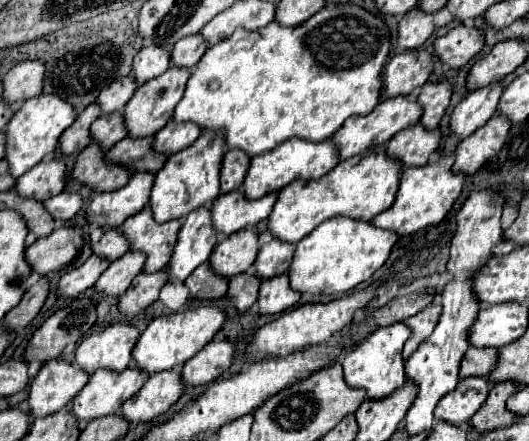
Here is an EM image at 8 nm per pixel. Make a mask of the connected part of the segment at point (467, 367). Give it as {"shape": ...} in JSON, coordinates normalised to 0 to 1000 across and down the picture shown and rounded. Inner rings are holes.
{"shape":[[[888,787],[873,819],[870,819],[870,855],[919,855],[919,846],[926,846],[926,837],[934,837],[934,819],[938,819],[941,796],[938,791],[904,791],[904,787]]]}

